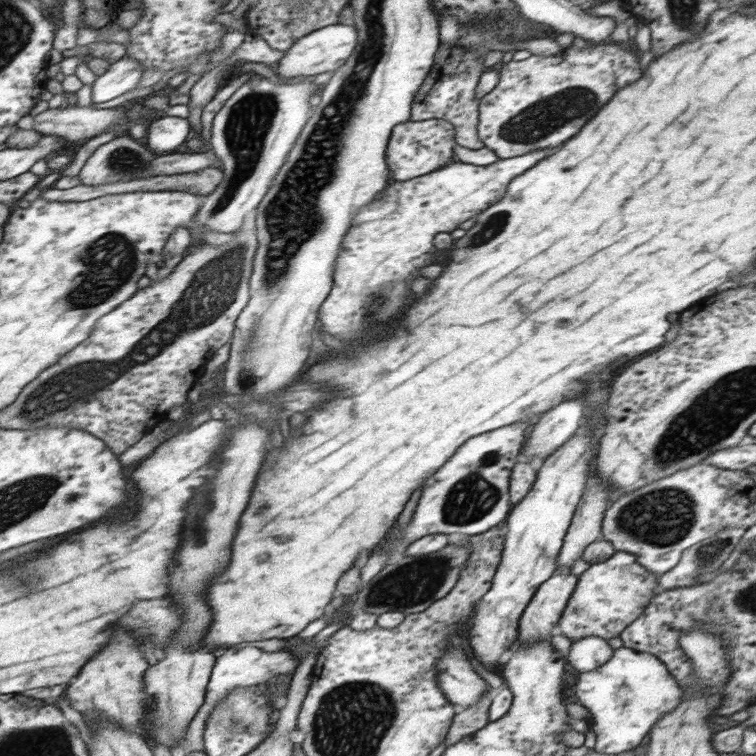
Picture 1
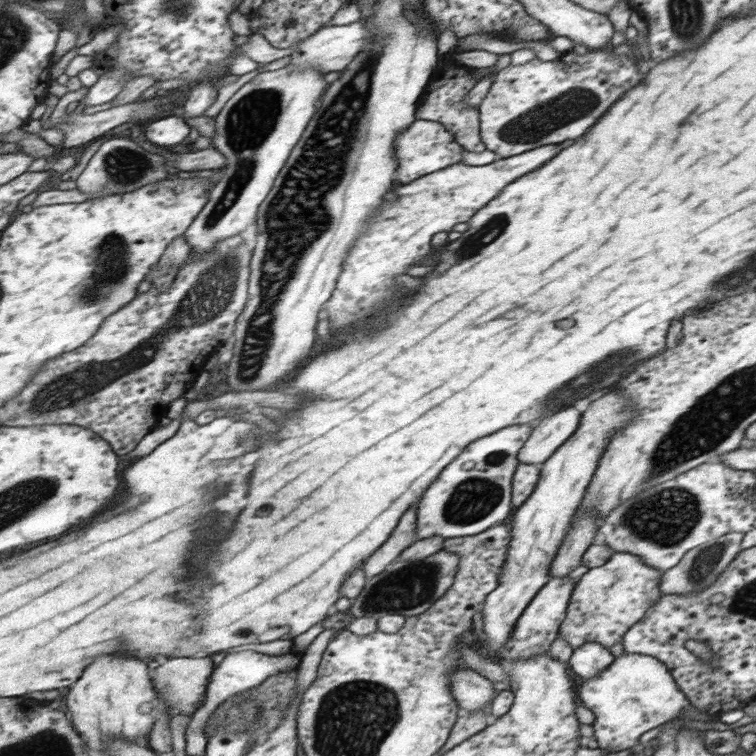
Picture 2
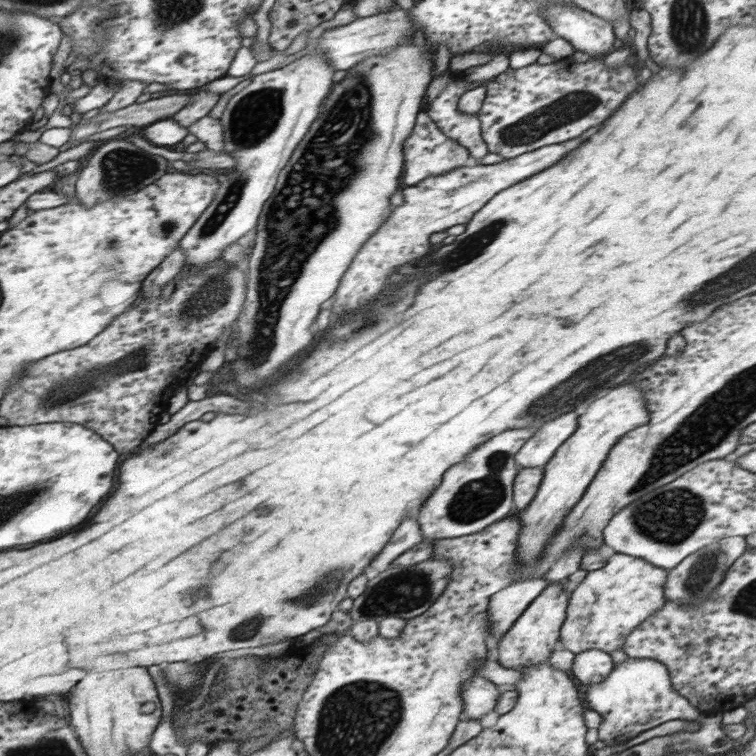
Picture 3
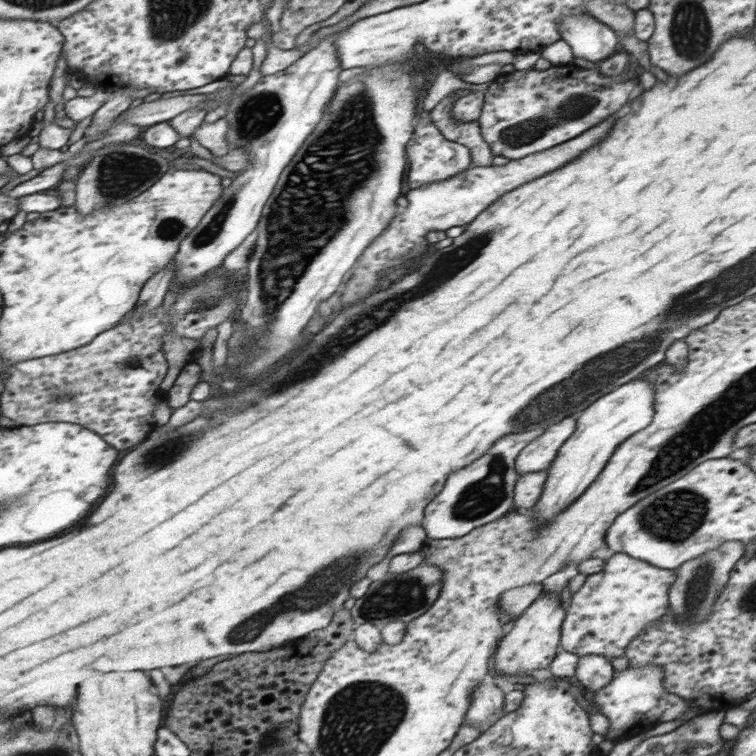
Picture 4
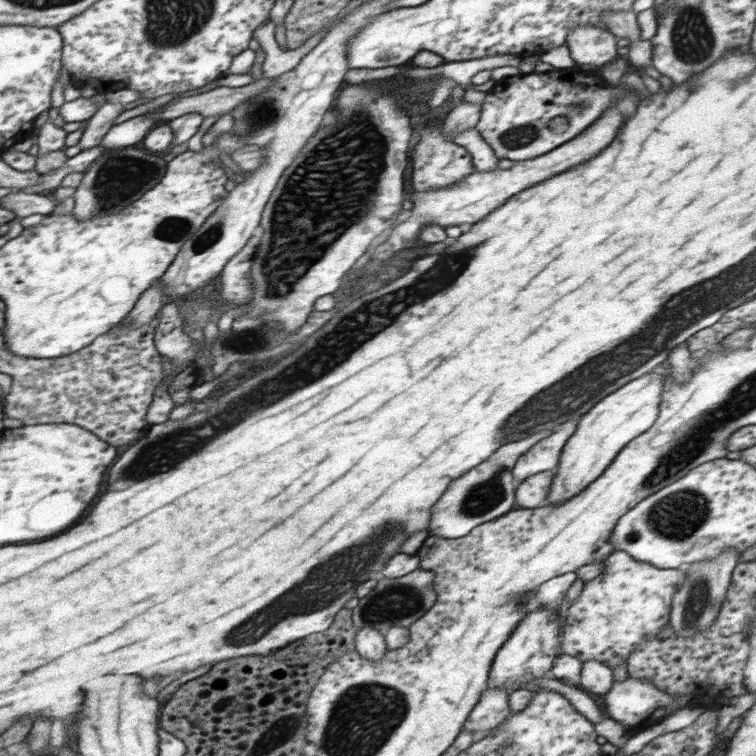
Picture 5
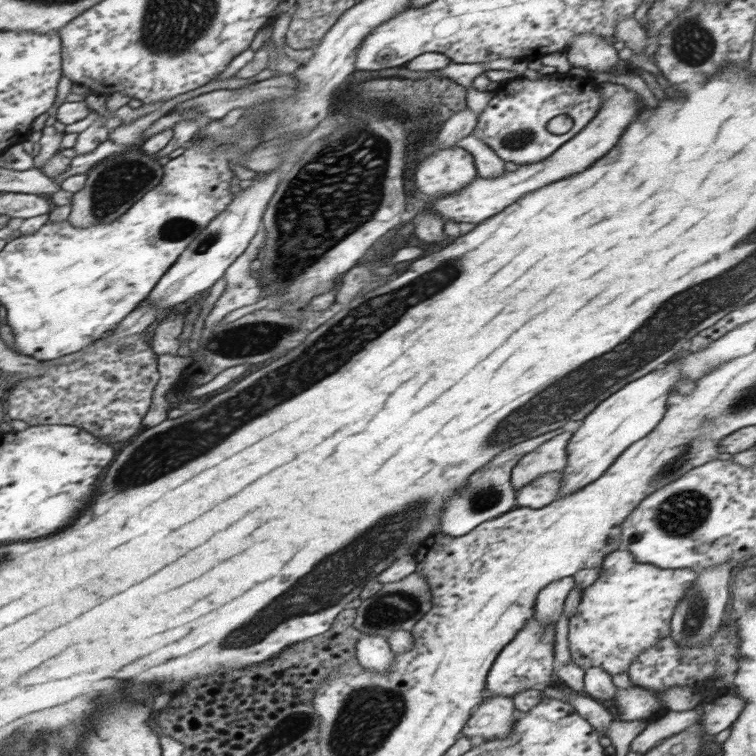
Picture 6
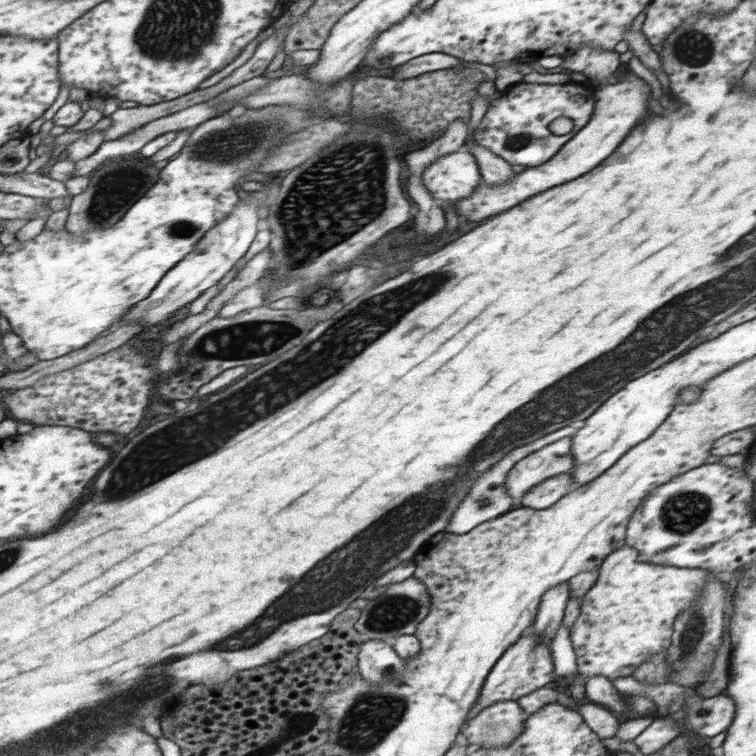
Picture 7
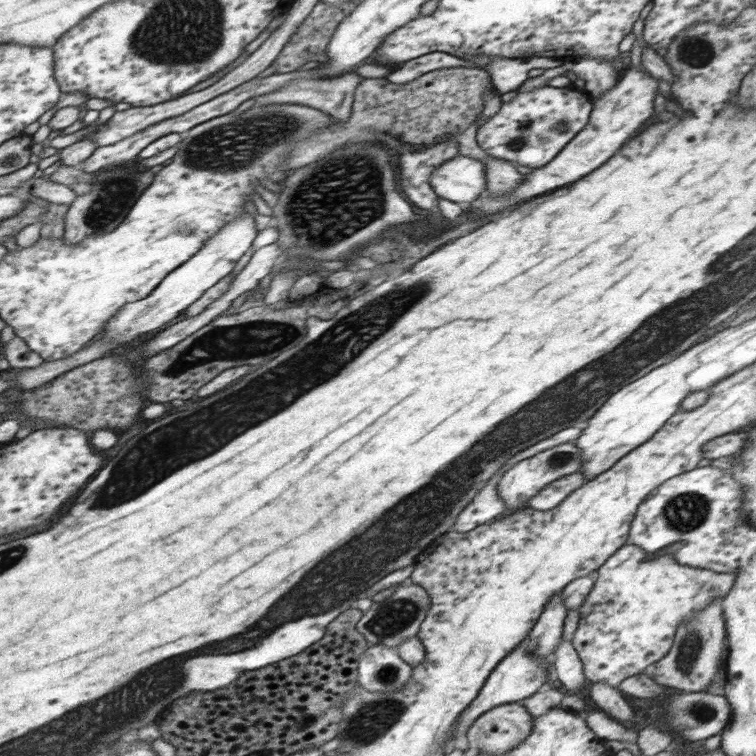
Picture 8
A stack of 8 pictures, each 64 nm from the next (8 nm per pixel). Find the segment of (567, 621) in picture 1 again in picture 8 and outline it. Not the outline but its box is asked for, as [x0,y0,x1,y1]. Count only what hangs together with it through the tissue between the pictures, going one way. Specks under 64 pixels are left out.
[571,543,736,688]

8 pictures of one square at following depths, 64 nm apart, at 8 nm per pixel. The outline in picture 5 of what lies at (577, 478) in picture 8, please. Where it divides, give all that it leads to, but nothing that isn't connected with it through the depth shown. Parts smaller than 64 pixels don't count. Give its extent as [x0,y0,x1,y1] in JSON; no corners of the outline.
[515,471,554,509]

